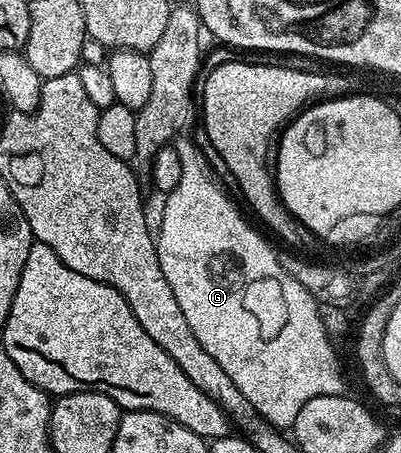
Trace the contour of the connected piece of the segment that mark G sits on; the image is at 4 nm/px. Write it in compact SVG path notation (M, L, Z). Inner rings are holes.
M180 138L175 141L174 146L178 150L178 158L182 158L182 179L174 190L163 197L164 213L160 216L160 232L155 233L156 253L158 262L162 266L162 274L166 274L166 282L170 282L170 290L174 290L174 298L178 298L178 306L182 306L182 314L186 314L186 322L190 322L190 330L194 330L194 338L202 342L202 350L226 370L226 375L234 386L252 403L252 409L256 411L257 417L268 421L274 428L281 430L291 429L292 423L298 418L298 410L310 402L310 398L319 396L338 396L345 391L344 376L340 373L340 364L336 361L336 352L332 349L332 344L328 341L328 332L324 329L324 320L320 317L321 305L316 299L280 265L280 258L277 249L272 249L250 225L244 221L244 216L232 205L232 200L208 177L208 168L204 165L204 156L191 144L190 141Z

